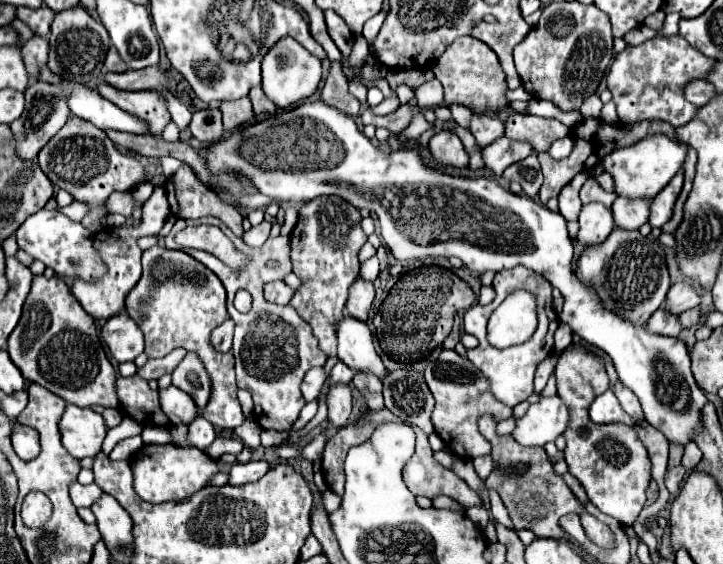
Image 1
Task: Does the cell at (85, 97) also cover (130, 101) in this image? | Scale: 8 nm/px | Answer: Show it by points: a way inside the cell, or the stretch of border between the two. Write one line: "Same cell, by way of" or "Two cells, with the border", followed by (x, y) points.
Two cells, with the border (95, 86), (97, 92), (103, 98), (110, 100), (125, 112), (143, 119), (154, 135)

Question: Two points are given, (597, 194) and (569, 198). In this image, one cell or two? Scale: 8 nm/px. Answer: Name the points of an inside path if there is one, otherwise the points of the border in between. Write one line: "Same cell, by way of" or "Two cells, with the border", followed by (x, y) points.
Two cells, with the border (582, 205), (580, 199), (580, 191), (583, 187), (583, 184), (589, 179), (590, 175)

